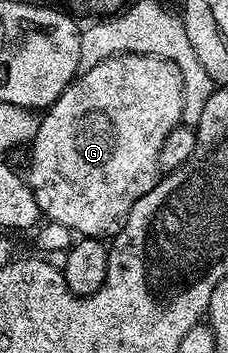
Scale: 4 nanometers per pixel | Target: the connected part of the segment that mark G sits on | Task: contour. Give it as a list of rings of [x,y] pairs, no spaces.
[[[125,54],[124,56],[114,56],[108,60],[97,62],[93,70],[79,72],[71,80],[67,88],[56,100],[46,109],[45,115],[40,119],[39,129],[34,140],[29,145],[31,151],[31,169],[25,172],[25,179],[31,185],[33,198],[37,198],[37,206],[40,213],[53,223],[60,223],[62,226],[71,228],[75,234],[83,238],[114,238],[123,229],[133,206],[142,196],[149,194],[153,186],[161,179],[161,169],[159,166],[159,155],[161,146],[165,146],[165,138],[169,138],[169,130],[180,127],[183,119],[183,83],[181,82],[181,70],[173,66],[160,56],[142,56],[141,54]]]

